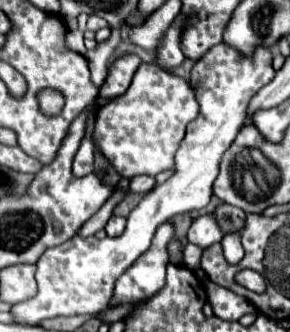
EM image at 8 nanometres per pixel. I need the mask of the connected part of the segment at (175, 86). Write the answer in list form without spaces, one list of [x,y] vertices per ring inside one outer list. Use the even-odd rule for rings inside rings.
[[[140,64],[126,94],[96,112],[94,144],[124,178],[138,174],[156,176],[174,166],[174,154],[184,138],[186,126],[198,116],[198,102],[190,84],[156,64]]]

